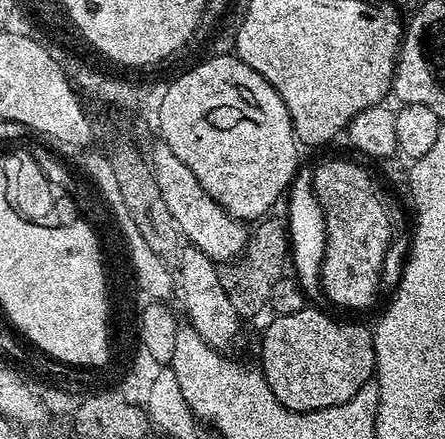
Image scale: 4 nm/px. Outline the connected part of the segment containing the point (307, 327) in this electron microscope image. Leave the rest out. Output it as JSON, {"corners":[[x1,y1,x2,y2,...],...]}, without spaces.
{"corners":[[307,305,300,313,274,315,262,335,262,376,268,381,272,393,276,393,276,401,293,411,315,411,344,405,344,401,352,401,363,385,375,378,371,328,361,327,358,323,341,323,317,309,317,306]]}

